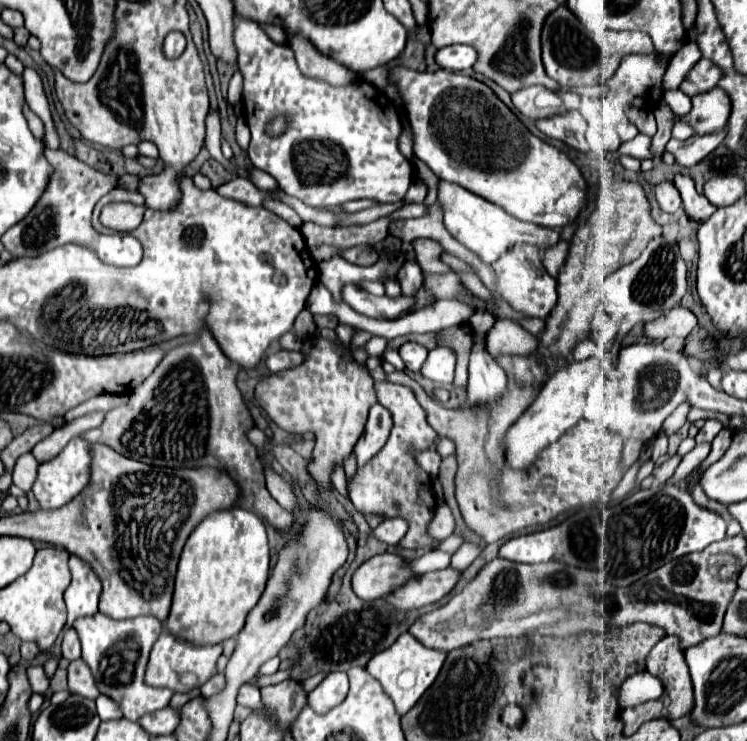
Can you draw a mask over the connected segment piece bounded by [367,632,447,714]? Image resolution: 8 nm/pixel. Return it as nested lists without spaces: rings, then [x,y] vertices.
[[[405,632],[397,638],[397,642],[393,646],[385,648],[385,652],[377,652],[377,656],[373,656],[373,660],[369,660],[367,670],[373,678],[379,680],[383,690],[393,700],[397,712],[405,714],[423,696],[423,692],[433,684],[433,680],[437,678],[437,674],[445,662],[445,656],[447,656],[445,652],[431,650],[431,648],[423,646],[419,640],[415,640],[409,632]]]

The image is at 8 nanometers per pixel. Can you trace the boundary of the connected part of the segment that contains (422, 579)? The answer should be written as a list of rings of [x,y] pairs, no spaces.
[[[447,566],[443,570],[435,570],[435,572],[427,572],[423,576],[411,578],[407,584],[393,590],[385,598],[389,604],[393,604],[399,610],[413,610],[419,606],[439,602],[445,594],[453,590],[459,578],[461,578],[461,572]]]

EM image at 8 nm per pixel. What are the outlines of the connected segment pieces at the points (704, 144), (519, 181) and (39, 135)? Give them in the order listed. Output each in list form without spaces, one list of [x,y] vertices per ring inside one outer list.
[[[725,130],[715,132],[715,134],[703,134],[703,136],[695,134],[689,140],[671,138],[667,142],[665,150],[675,156],[677,164],[681,164],[681,166],[693,166],[699,160],[703,160],[709,152],[713,152],[723,142],[723,138],[725,138]]]
[[[395,66],[389,72],[389,80],[397,86],[405,104],[409,126],[415,136],[415,156],[421,158],[441,180],[455,182],[525,222],[561,228],[577,218],[587,196],[579,168],[555,146],[533,136],[487,84],[449,70],[417,72],[405,66]]]
[[[25,106],[25,118],[27,118],[27,122],[29,122],[29,128],[31,128],[33,136],[35,136],[37,140],[41,140],[41,142],[43,142],[45,128],[43,128],[43,122],[41,122],[41,118],[39,118],[37,114],[33,114],[33,112],[31,112],[27,106]]]

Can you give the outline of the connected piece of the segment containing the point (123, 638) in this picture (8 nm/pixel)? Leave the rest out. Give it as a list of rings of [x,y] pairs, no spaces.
[[[95,612],[93,616],[77,618],[77,622],[73,622],[73,628],[79,634],[83,658],[93,672],[99,692],[113,698],[121,706],[125,718],[137,722],[143,714],[161,710],[169,704],[173,692],[169,692],[167,688],[149,688],[143,682],[149,650],[163,630],[157,618],[137,616],[127,620],[113,620],[101,612]]]

